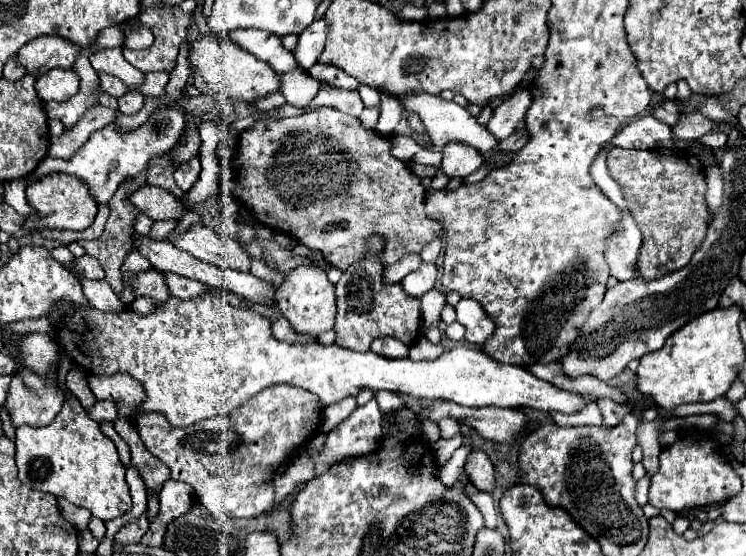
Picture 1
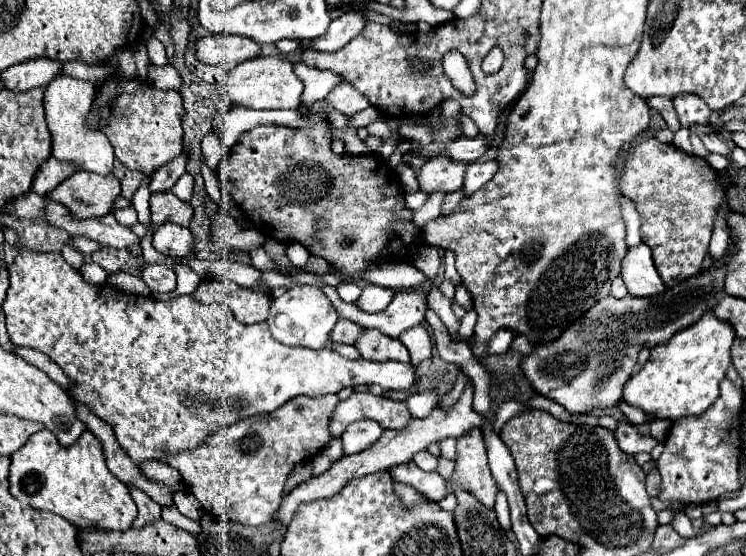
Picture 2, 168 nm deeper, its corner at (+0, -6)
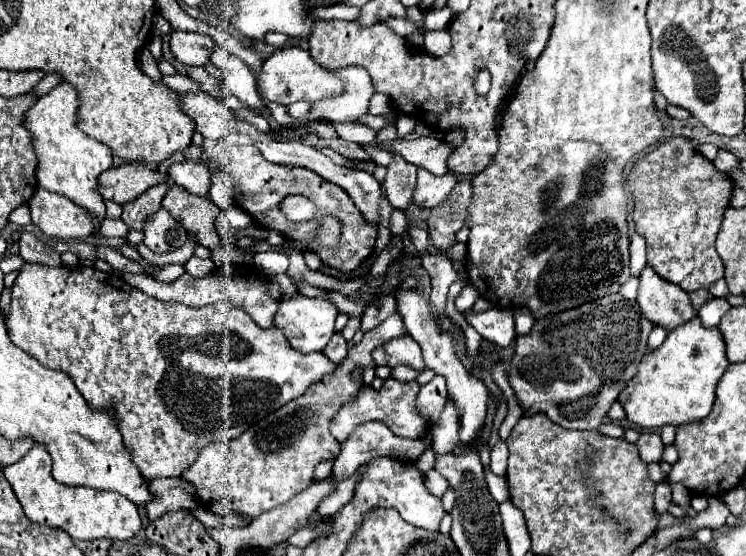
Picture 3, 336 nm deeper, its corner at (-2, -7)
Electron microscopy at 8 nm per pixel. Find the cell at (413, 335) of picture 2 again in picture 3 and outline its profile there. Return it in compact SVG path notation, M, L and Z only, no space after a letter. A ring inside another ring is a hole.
M396 366L396 368L392 368L390 376L394 380L400 380L400 382L410 382L410 380L416 380L418 372L414 368L408 368L408 366Z

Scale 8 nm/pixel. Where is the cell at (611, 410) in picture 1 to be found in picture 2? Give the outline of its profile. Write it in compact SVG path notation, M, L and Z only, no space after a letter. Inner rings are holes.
M620 421L618 427L616 427L616 431L614 431L614 435L616 435L618 445L620 445L626 453L630 453L630 455L640 453L640 451L650 453L650 451L656 447L656 443L658 443L652 435L642 435L642 433L638 433L638 431L634 429L634 425L628 423L628 421Z

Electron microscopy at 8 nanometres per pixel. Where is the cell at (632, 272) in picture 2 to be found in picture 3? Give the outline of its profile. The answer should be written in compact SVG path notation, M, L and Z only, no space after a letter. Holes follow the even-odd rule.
M646 266L640 276L636 300L642 314L666 330L674 330L696 316L688 292L670 284L668 280L662 280L650 266Z

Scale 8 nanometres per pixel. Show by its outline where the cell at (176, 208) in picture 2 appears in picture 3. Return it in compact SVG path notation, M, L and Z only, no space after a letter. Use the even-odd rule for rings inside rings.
M172 184L162 200L162 206L186 228L188 234L198 240L198 244L206 248L222 246L220 238L214 234L214 220L220 214L220 208L212 204L210 198L194 196L186 188Z

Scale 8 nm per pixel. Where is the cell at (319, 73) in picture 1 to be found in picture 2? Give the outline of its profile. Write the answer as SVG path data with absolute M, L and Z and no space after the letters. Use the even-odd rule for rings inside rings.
M340 81L340 83L328 93L326 101L328 101L332 107L340 109L340 111L342 111L344 115L348 115L348 117L364 111L364 109L370 105L368 99L366 99L364 95L360 95L360 91L356 91L356 89L352 87L352 83L348 83L348 81Z

